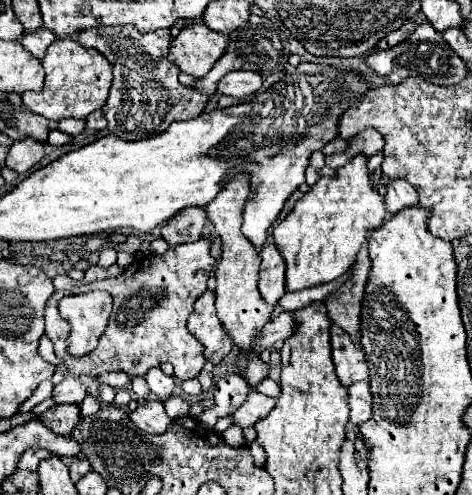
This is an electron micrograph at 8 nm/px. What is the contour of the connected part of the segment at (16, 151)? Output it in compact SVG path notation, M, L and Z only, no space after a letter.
M25 138L25 140L17 140L11 144L11 150L7 154L7 166L13 168L19 174L25 174L27 170L31 170L43 156L45 144L35 142L35 138Z

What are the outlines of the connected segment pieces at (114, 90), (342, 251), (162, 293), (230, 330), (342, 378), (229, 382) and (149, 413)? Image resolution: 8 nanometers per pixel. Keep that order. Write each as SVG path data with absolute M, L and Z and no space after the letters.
M131 24L99 26L83 30L77 42L99 50L113 66L113 84L101 110L109 122L107 130L115 132L115 136L121 140L143 140L157 136L175 120L197 118L209 102L209 96L179 84L179 68L167 60L167 48L171 44L171 32L167 28L141 34Z
M357 154L345 166L337 168L335 176L319 178L273 230L273 240L287 264L287 292L297 292L343 276L353 266L355 254L367 240L367 232L387 218L385 200L371 184L365 154Z
M205 238L179 244L161 256L149 254L143 256L143 260L135 260L119 278L101 280L99 290L107 290L115 300L113 318L109 320L95 352L83 360L65 356L65 340L70 326L59 316L58 310L59 298L69 292L79 292L79 288L53 292L45 308L45 334L55 344L55 354L65 364L65 370L83 378L91 378L101 372L125 372L133 380L137 376L145 376L151 368L169 362L175 368L175 378L195 378L205 364L203 344L191 336L185 324L191 314L193 300L207 288L207 278L215 266L215 260L209 256L209 246L211 242Z
M239 172L229 180L223 190L215 196L215 200L207 206L207 216L211 224L215 226L219 238L221 238L221 260L215 270L217 278L217 316L223 322L225 330L229 336L233 336L233 342L241 346L243 352L251 348L253 338L261 332L261 328L269 322L269 314L273 308L259 296L257 290L257 274L259 274L259 252L251 246L251 242L241 234L241 214L243 206L247 202L247 196L251 192L251 182L249 182L249 172Z
M337 324L331 326L331 344L333 344L333 362L337 378L345 388L369 378L369 368L365 362L363 348L355 344L351 336Z
M229 374L221 378L213 388L215 404L211 410L205 410L199 416L199 422L205 428L213 428L219 418L229 416L231 412L235 412L235 408L239 408L239 404L243 404L247 392L249 392L249 384L241 374Z
M147 400L137 410L129 412L129 418L137 428L141 428L149 434L163 434L163 432L167 432L167 428L173 422L167 416L165 406L163 406L161 400Z

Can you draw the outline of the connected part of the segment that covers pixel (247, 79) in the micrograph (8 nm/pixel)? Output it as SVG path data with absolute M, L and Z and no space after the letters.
M235 70L229 72L225 78L221 78L217 92L227 94L227 96L235 96L235 98L243 98L247 94L253 94L259 90L261 84L261 76L255 72L245 72L245 70Z

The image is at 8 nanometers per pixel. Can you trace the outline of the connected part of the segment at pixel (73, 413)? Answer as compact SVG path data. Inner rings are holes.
M57 404L57 406L49 408L47 412L39 414L39 420L43 424L47 424L53 432L63 434L63 436L71 436L73 428L81 420L81 410L77 404Z

